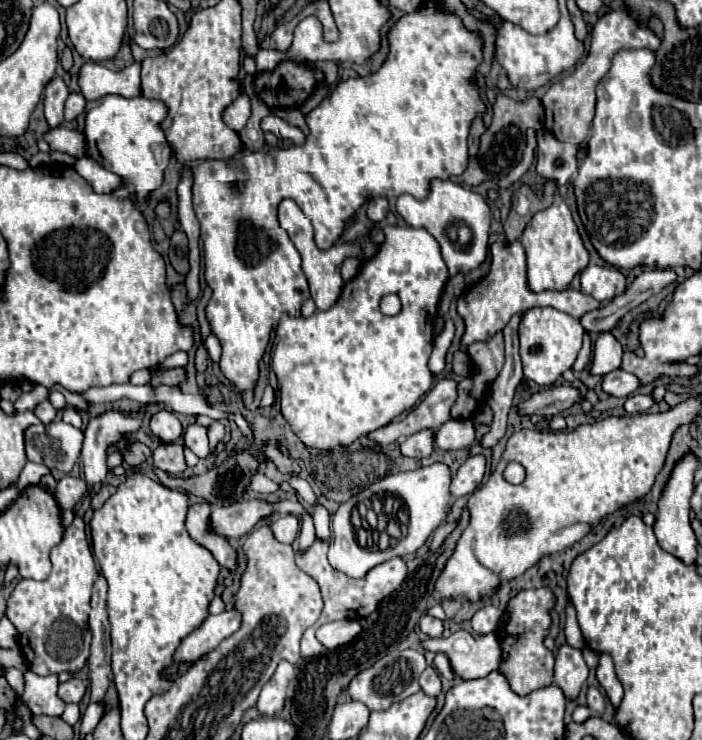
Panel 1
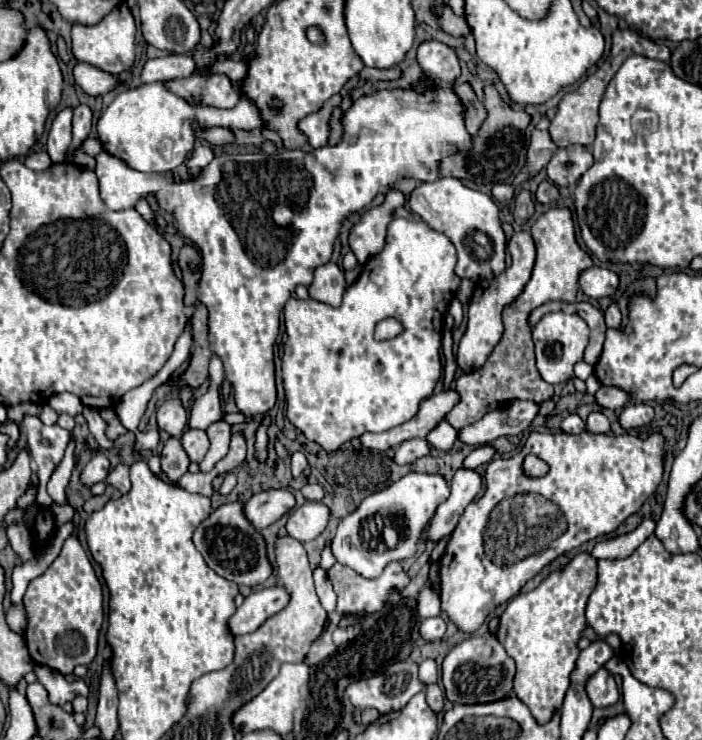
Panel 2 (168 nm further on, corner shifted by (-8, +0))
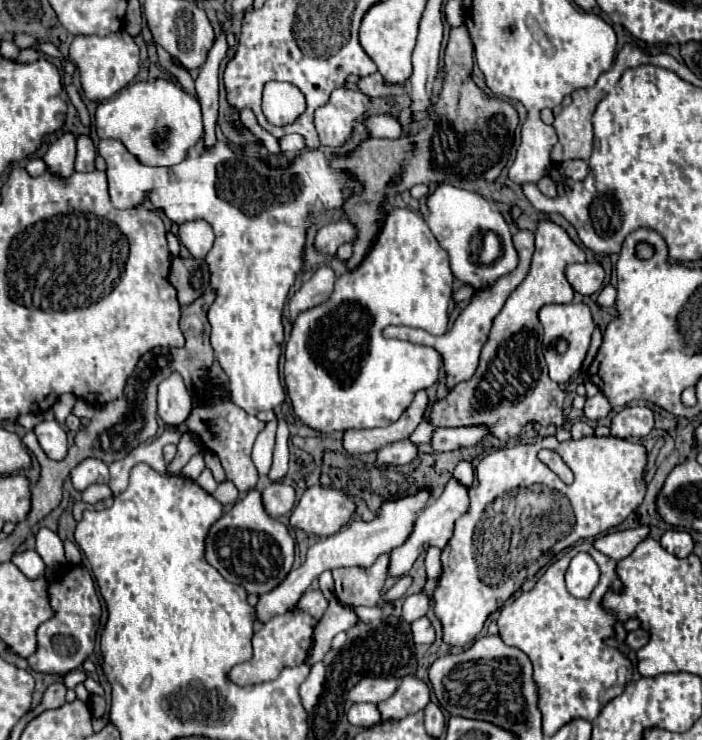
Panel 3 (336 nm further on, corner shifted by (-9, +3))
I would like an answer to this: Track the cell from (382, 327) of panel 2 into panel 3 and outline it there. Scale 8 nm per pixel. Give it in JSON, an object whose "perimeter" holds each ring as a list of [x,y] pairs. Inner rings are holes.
{"perimeter":[[[517,231],[513,235],[513,243],[515,243],[515,249],[519,253],[519,265],[515,267],[515,271],[511,271],[511,273],[503,275],[501,279],[497,279],[497,283],[493,287],[477,291],[473,295],[473,299],[469,301],[469,305],[455,319],[451,331],[447,331],[441,337],[429,335],[429,333],[425,333],[421,329],[407,329],[407,327],[387,327],[387,331],[385,331],[385,335],[389,335],[389,337],[399,337],[399,339],[405,339],[405,341],[411,341],[411,343],[417,343],[417,345],[427,345],[427,347],[433,347],[435,351],[439,351],[439,355],[443,357],[443,367],[445,367],[445,375],[447,375],[447,381],[445,381],[447,389],[453,389],[457,383],[471,379],[471,375],[477,369],[479,351],[481,351],[481,347],[485,345],[485,341],[489,337],[493,319],[497,317],[497,313],[501,311],[503,303],[507,301],[507,295],[511,295],[511,291],[525,279],[525,275],[529,271],[531,257],[533,257],[533,251],[535,251],[535,237],[533,237],[533,233],[531,231]]]}

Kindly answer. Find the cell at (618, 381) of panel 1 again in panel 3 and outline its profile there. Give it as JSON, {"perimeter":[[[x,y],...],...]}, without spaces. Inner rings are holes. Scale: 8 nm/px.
{"perimeter":[[[597,393],[595,397],[589,397],[587,403],[585,403],[585,407],[583,407],[585,417],[587,417],[587,419],[593,419],[593,421],[599,421],[599,419],[607,417],[609,411],[611,411],[611,405],[609,405],[609,401],[605,399],[603,393]]]}

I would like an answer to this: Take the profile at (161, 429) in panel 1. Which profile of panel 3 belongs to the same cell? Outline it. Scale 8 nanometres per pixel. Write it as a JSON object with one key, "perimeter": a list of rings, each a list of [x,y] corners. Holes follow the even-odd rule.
{"perimeter":[[[171,373],[159,385],[157,415],[169,425],[181,425],[191,413],[191,393],[185,387],[181,375]]]}

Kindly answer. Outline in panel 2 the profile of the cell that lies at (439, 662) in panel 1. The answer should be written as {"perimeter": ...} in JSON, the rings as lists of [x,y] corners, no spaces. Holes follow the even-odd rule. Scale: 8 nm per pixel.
{"perimeter":[[[428,658],[428,660],[424,660],[422,664],[420,664],[420,676],[418,676],[424,684],[432,684],[432,682],[436,682],[438,680],[438,664],[436,664],[436,660],[432,660],[432,658]]]}

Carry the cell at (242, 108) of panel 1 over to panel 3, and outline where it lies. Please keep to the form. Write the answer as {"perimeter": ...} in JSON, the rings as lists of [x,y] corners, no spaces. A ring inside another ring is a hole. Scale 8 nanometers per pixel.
{"perimeter":[[[167,79],[131,83],[115,97],[99,103],[95,113],[95,125],[99,139],[121,139],[129,153],[133,153],[143,165],[169,167],[187,157],[187,151],[203,137],[201,105],[177,83]],[[157,135],[165,135],[165,147],[159,147]]]}

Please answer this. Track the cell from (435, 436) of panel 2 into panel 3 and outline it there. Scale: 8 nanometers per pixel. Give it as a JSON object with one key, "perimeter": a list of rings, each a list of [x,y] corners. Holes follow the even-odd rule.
{"perimeter":[[[423,421],[411,435],[409,435],[409,441],[415,443],[415,445],[421,445],[421,443],[429,443],[431,441],[431,433],[433,433],[433,425],[429,421]]]}

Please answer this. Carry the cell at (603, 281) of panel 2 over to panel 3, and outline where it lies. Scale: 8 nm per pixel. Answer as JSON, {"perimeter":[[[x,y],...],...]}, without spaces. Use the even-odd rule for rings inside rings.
{"perimeter":[[[573,263],[565,267],[565,277],[573,291],[581,295],[593,295],[603,287],[605,271],[599,263]]]}

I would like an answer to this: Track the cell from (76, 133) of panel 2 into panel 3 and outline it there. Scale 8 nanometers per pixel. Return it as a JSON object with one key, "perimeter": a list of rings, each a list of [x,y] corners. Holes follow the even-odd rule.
{"perimeter":[[[81,135],[77,139],[77,161],[75,161],[75,171],[85,173],[85,171],[95,171],[95,147],[89,137]]]}

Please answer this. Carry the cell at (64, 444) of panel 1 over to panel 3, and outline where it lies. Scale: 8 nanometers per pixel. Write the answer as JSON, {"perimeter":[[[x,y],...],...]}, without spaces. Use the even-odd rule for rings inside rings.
{"perimeter":[[[43,421],[33,431],[37,435],[41,449],[47,453],[47,457],[61,461],[67,455],[67,447],[69,447],[67,435],[57,421]]]}

